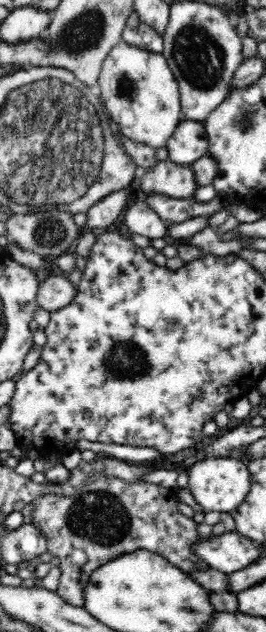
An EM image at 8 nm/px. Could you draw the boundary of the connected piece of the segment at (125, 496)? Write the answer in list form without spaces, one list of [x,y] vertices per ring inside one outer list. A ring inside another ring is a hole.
[[[95,470],[83,486],[77,488],[75,494],[71,496],[61,496],[60,494],[47,494],[37,497],[30,502],[29,517],[31,522],[39,529],[39,532],[45,537],[47,542],[47,552],[59,560],[60,576],[55,592],[59,598],[65,602],[81,607],[83,604],[82,588],[86,585],[92,572],[99,566],[103,565],[117,556],[131,554],[135,550],[149,550],[156,553],[163,559],[171,562],[175,567],[187,572],[191,569],[204,569],[209,567],[201,563],[193,551],[191,544],[195,544],[198,539],[197,530],[195,529],[195,520],[181,513],[179,510],[179,499],[176,491],[167,489],[163,486],[157,486],[151,482],[138,483],[137,485],[129,484],[121,479],[109,477],[101,470]],[[75,550],[83,552],[87,562],[79,564],[73,554]]]

